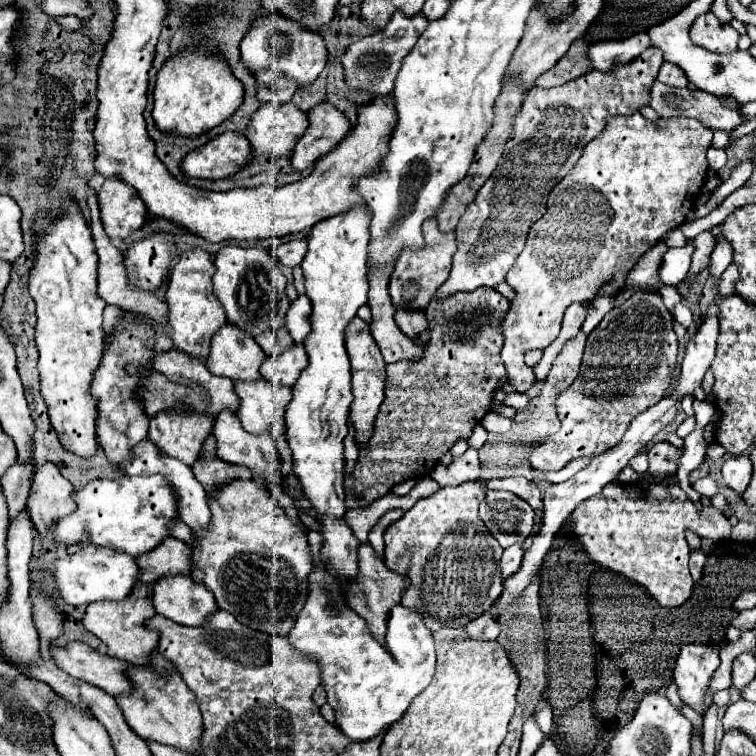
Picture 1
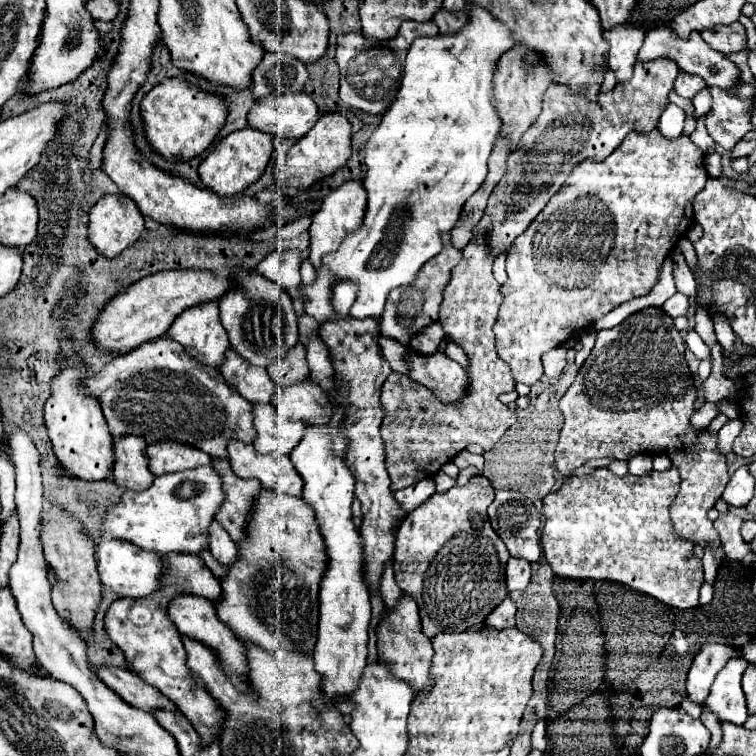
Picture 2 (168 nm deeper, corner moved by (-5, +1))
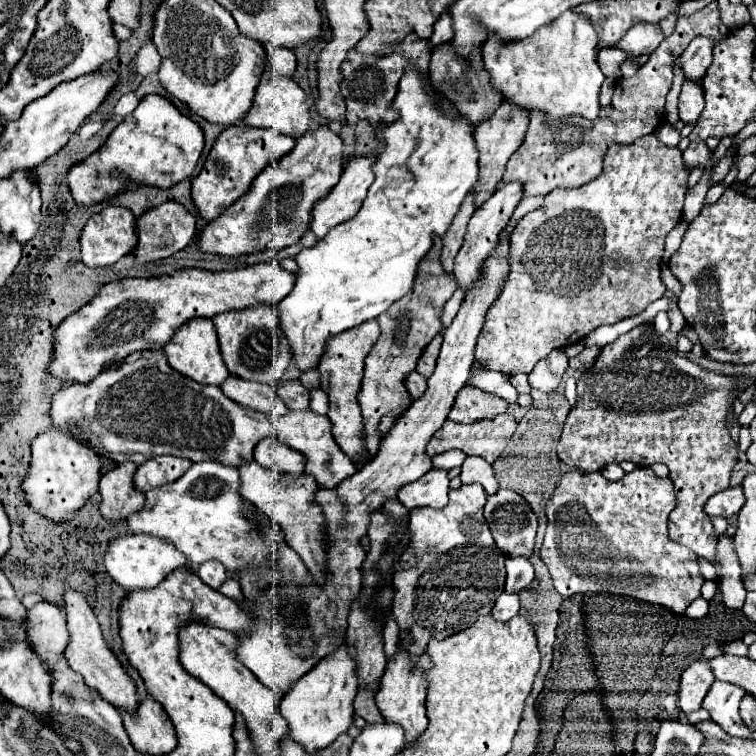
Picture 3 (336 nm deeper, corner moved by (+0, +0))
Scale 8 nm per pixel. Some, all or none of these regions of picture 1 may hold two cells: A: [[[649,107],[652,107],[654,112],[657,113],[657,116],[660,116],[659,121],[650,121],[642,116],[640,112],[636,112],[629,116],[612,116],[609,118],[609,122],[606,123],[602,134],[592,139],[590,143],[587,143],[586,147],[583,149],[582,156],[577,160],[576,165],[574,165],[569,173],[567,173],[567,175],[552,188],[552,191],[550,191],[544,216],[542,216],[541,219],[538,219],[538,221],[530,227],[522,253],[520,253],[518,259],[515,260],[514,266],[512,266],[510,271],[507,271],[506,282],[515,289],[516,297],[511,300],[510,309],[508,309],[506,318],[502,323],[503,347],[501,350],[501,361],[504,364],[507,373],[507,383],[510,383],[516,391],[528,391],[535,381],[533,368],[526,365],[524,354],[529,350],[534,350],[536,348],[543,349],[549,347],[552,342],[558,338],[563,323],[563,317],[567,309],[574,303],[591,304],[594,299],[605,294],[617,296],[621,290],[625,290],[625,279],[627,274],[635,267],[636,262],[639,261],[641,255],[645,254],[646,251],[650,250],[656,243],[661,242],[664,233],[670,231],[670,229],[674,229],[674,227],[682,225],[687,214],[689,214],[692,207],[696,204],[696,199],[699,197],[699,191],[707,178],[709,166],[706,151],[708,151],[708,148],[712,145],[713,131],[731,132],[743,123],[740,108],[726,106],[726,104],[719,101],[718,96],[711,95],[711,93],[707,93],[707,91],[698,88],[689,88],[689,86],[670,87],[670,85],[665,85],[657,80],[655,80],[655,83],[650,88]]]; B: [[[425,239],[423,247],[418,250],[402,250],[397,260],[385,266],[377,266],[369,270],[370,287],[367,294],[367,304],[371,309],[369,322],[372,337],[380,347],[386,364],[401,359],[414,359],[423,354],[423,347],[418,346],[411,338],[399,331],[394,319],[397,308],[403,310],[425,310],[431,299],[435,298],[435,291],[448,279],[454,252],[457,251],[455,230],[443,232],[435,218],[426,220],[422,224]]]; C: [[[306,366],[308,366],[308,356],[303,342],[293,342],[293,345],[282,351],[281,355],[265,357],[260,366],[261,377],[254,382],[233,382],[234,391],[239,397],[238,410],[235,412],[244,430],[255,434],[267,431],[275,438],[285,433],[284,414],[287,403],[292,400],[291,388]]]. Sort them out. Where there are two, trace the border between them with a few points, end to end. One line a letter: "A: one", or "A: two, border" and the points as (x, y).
A: two, border (660, 118), (695, 118), (712, 132)
B: two, border (394, 261), (388, 281), (388, 293), (391, 302), (396, 308)
C: two, border (261, 376), (268, 381), (286, 384), (291, 387)

